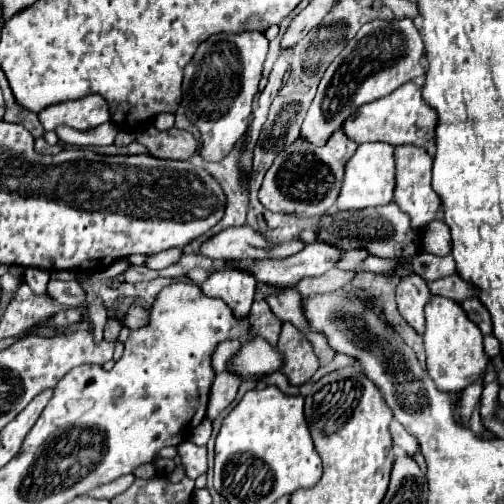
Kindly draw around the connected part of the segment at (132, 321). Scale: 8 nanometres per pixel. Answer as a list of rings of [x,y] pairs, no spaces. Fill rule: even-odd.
[[[130,308],[128,316],[122,320],[130,330],[138,328],[138,326],[144,326],[146,324],[146,318],[148,318],[148,310],[146,308]]]

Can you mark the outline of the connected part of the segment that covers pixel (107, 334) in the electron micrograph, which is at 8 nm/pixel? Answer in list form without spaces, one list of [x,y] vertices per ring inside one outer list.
[[[112,316],[107,319],[106,325],[104,327],[104,339],[116,341],[118,339],[120,330],[122,329],[122,324],[118,317]]]

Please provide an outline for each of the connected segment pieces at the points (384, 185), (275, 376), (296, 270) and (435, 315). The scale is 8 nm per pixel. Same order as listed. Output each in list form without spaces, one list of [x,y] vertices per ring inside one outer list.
[[[386,142],[360,144],[354,156],[344,166],[342,190],[336,200],[338,210],[362,210],[368,206],[382,206],[392,202],[394,192],[394,148]]]
[[[277,371],[269,376],[266,376],[261,379],[263,382],[265,382],[267,385],[275,385],[277,386],[283,393],[287,395],[299,395],[299,387],[292,386],[285,375],[282,374],[282,372]]]
[[[312,242],[302,252],[278,260],[260,262],[236,262],[238,268],[250,270],[258,282],[272,286],[294,286],[306,276],[320,276],[340,262],[344,250],[326,242]]]
[[[432,294],[426,304],[426,332],[422,334],[426,348],[426,364],[428,376],[436,382],[442,392],[458,392],[468,384],[478,380],[480,374],[486,372],[488,356],[482,346],[482,332],[478,326],[466,316],[460,302],[452,298],[442,298]]]

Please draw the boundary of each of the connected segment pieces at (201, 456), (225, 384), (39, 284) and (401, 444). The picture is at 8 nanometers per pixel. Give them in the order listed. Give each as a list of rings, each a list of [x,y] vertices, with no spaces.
[[[184,442],[178,446],[180,462],[186,470],[186,476],[196,480],[200,474],[206,472],[206,446],[196,446],[194,442]]]
[[[224,370],[222,374],[216,376],[214,388],[210,390],[210,400],[208,400],[206,418],[214,420],[224,408],[228,408],[228,406],[234,402],[240,382],[242,382],[242,378],[238,378],[238,374],[228,372],[228,370]]]
[[[28,268],[24,272],[24,282],[30,286],[30,290],[34,294],[46,294],[46,286],[50,282],[50,276],[46,270],[38,270],[38,268]]]
[[[392,420],[390,432],[392,432],[392,440],[394,440],[394,444],[396,444],[398,448],[402,448],[402,450],[404,450],[406,454],[410,454],[410,456],[416,454],[416,450],[420,448],[418,442],[416,442],[416,438],[414,438],[412,434],[408,434],[406,428],[404,428],[398,420]]]

